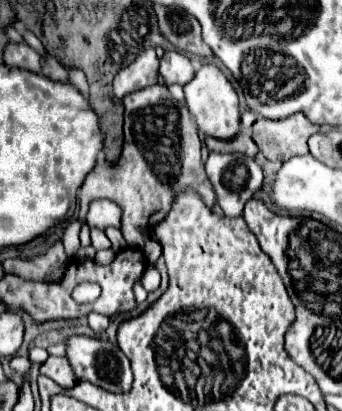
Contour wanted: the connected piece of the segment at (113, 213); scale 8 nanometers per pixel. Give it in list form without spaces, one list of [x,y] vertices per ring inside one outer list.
[[[94,200],[88,210],[88,224],[98,226],[100,230],[114,226],[120,228],[120,208],[110,200]]]

